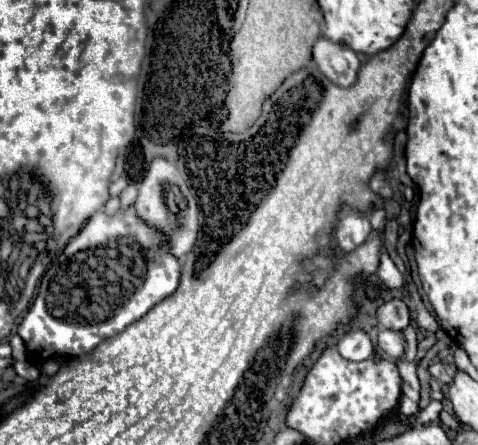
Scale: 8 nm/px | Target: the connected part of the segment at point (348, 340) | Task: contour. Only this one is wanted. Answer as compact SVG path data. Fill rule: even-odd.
M351 330L347 332L341 340L339 340L339 354L345 360L353 360L353 362L361 362L367 360L373 354L373 346L369 336L363 330Z

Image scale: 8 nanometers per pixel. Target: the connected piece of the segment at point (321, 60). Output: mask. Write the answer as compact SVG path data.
M319 38L317 44L313 46L313 58L315 58L319 70L333 84L337 84L341 88L355 84L361 62L351 48L345 48L345 46L333 44L325 38Z

